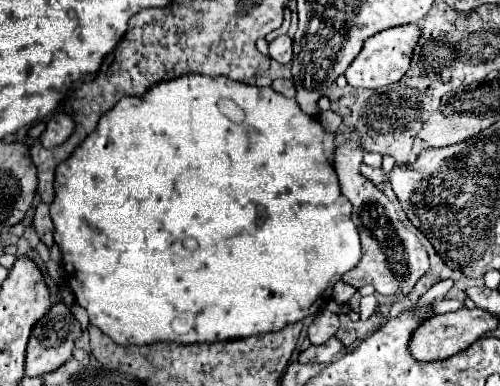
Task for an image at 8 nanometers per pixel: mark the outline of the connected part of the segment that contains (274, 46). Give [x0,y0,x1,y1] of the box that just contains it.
[270,35,292,63]

